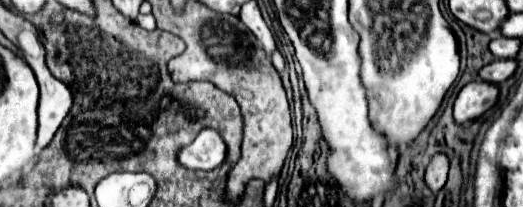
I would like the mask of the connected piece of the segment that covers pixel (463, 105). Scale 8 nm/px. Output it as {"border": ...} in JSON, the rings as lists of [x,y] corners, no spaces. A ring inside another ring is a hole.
{"border":[[[472,81],[462,87],[454,101],[454,119],[458,123],[468,123],[482,113],[486,113],[490,107],[496,105],[500,95],[500,87],[496,83],[488,81]]]}

